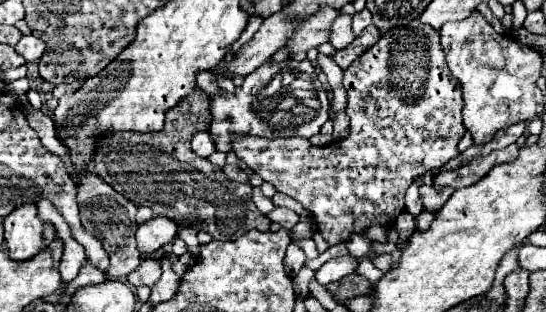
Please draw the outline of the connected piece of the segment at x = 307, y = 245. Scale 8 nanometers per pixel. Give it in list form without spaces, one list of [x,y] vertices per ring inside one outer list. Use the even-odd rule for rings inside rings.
[[[312,238],[296,240],[296,244],[298,244],[298,246],[304,250],[304,254],[306,254],[306,258],[308,258],[308,260],[318,258],[318,248],[316,248],[316,244],[314,244],[314,240],[312,240]]]

